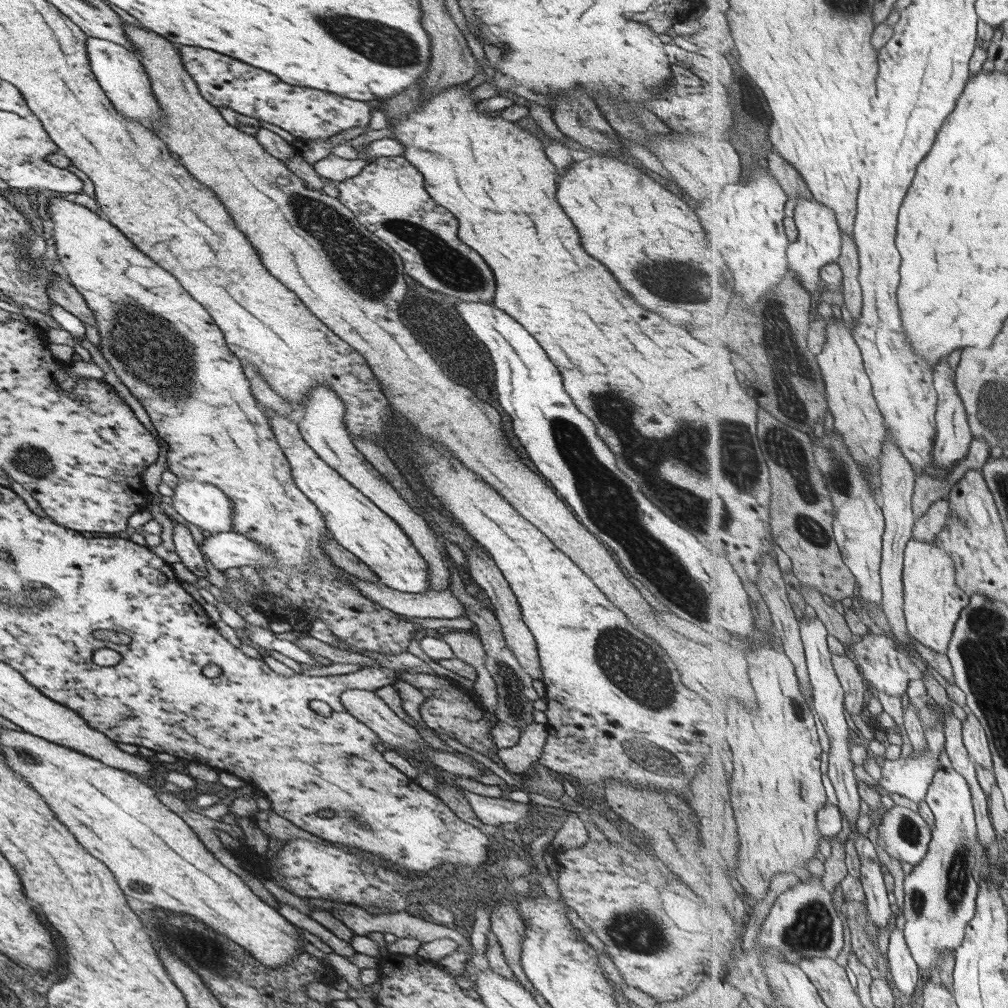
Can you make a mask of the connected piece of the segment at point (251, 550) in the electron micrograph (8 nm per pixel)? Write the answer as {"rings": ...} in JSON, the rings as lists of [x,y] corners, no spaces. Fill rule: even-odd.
{"rings":[[[233,532],[213,533],[199,542],[199,552],[213,568],[223,572],[239,566],[274,565],[272,554],[243,535]]]}

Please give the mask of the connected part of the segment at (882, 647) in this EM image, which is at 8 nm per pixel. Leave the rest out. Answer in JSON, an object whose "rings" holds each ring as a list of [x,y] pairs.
{"rings":[[[870,632],[862,636],[861,641],[854,644],[853,658],[869,685],[872,685],[880,692],[903,698],[905,692],[907,692],[909,682],[923,678],[923,673],[909,660],[909,654],[906,650],[897,652],[896,642],[887,636]]]}

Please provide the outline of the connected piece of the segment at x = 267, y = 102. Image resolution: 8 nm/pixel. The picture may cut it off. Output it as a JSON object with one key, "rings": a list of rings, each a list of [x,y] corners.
{"rings":[[[178,46],[178,54],[179,60],[182,61],[187,74],[195,82],[198,93],[211,106],[224,106],[243,116],[255,118],[257,121],[269,122],[269,124],[274,124],[286,130],[299,141],[313,141],[315,138],[327,139],[333,136],[333,134],[347,130],[347,128],[367,126],[369,120],[371,120],[371,110],[375,109],[369,105],[369,102],[349,100],[330,92],[323,92],[322,90],[315,90],[306,86],[300,87],[285,84],[274,74],[257,70],[253,66],[247,66],[243,62],[237,62],[237,60],[223,56],[223,54],[217,54],[213,50],[201,50],[201,48],[195,48],[195,46]]]}

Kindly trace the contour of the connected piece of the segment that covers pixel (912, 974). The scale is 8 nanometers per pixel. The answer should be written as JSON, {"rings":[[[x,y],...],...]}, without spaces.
{"rings":[[[895,928],[889,937],[888,960],[892,978],[898,990],[907,998],[915,1001],[915,990],[921,980],[919,976],[920,966],[913,958],[912,952],[908,947],[904,931]]]}

